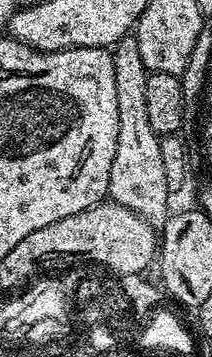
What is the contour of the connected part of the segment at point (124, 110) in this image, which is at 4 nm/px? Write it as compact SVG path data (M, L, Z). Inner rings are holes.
M130 34L112 49L115 62L115 98L119 101L119 142L115 142L115 159L111 161L111 182L108 199L127 206L139 214L154 230L164 226L171 215L167 173L163 170L161 137L151 130L147 119L147 78L150 72L143 66L136 35Z

